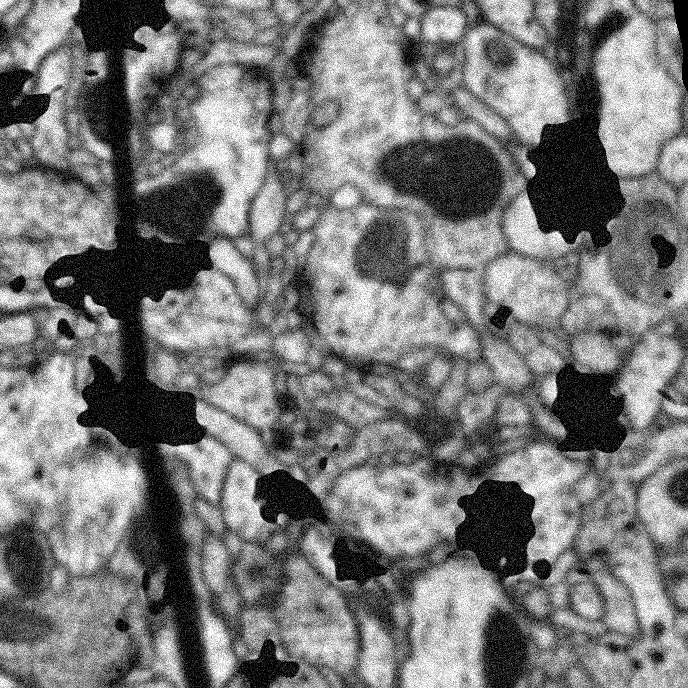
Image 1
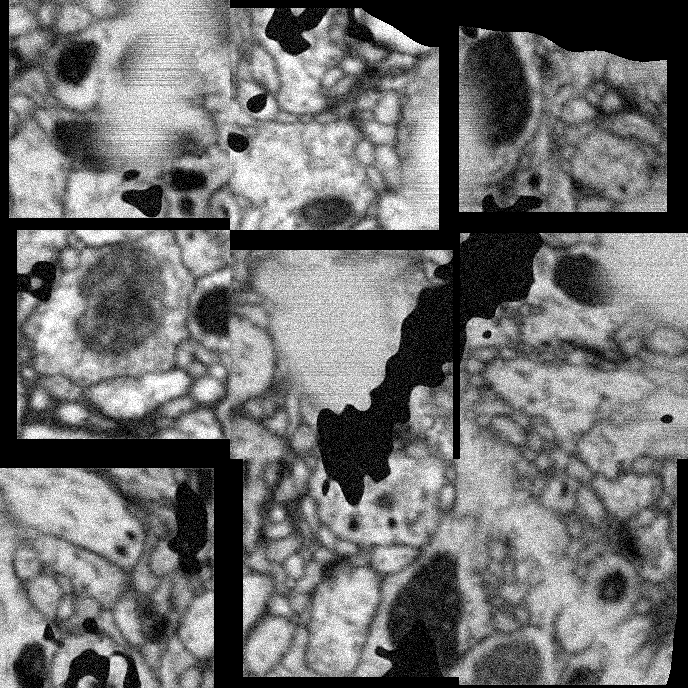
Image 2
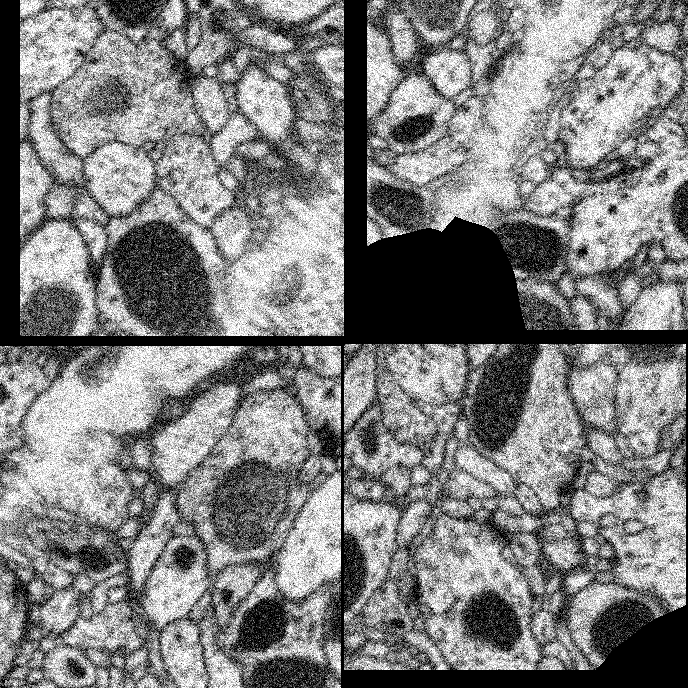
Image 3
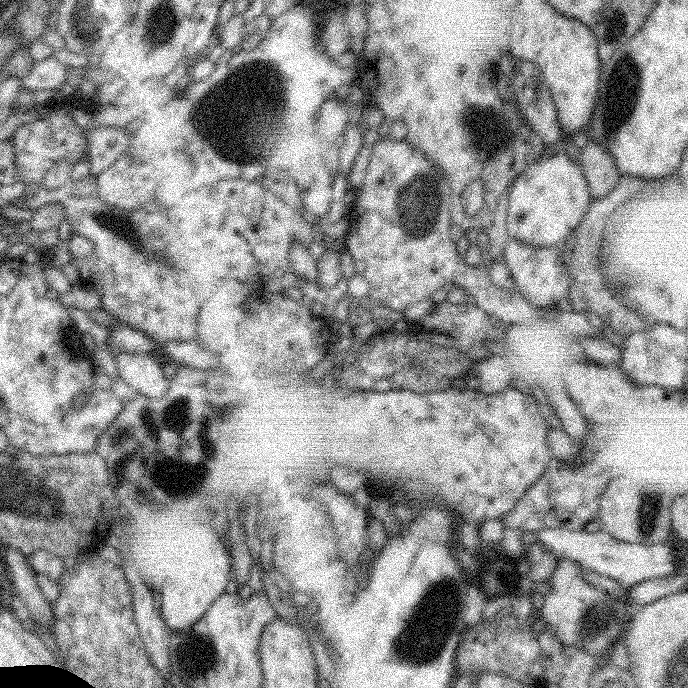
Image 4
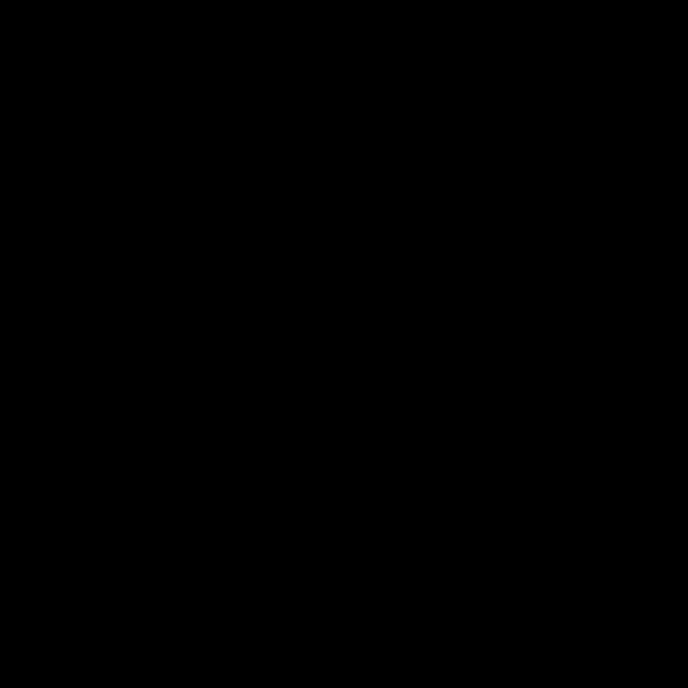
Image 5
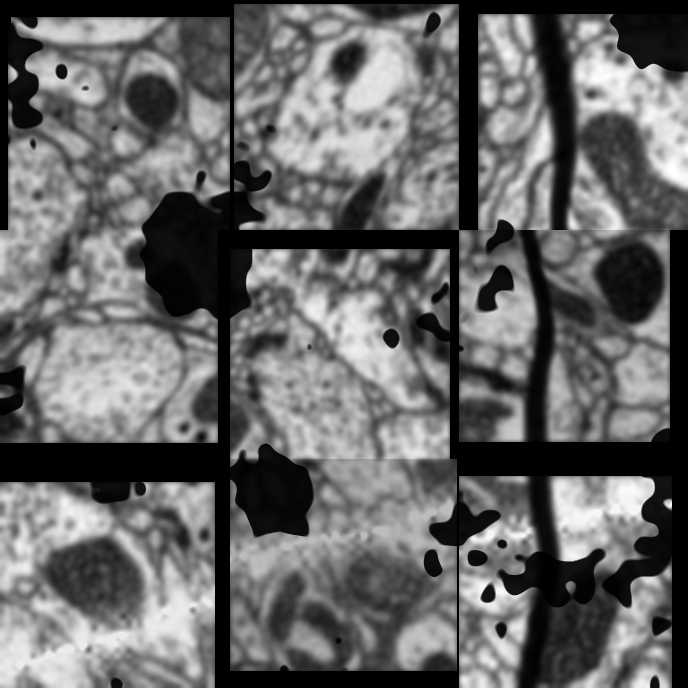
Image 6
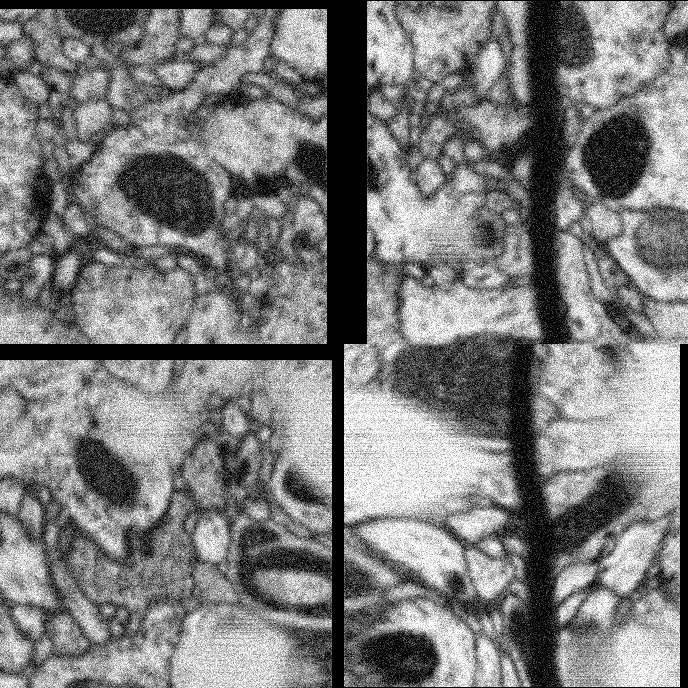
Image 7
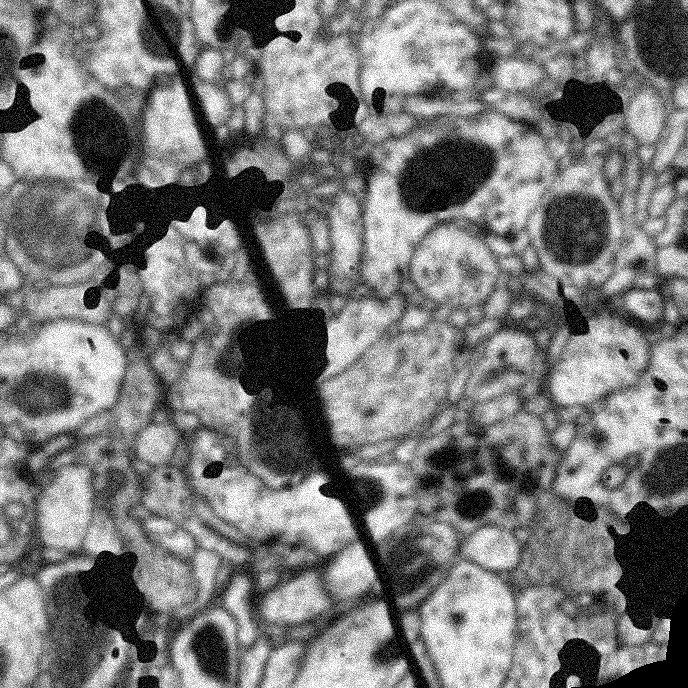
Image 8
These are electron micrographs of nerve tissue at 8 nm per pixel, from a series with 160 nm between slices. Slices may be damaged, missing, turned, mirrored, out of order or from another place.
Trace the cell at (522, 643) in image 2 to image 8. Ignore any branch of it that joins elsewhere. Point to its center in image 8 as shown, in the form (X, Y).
(175, 125)

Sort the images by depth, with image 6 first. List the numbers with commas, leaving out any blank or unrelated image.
6, 7, 8, 4, 1, 3, 2

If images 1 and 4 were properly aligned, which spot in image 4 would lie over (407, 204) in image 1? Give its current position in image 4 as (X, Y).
(452, 151)

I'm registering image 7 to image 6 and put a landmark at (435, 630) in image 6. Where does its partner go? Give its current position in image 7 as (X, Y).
(444, 550)

